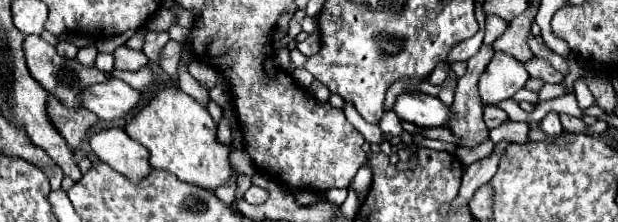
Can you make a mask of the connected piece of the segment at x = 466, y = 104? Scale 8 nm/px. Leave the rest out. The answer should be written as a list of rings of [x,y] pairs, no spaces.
[[[482,45],[480,51],[468,59],[468,69],[464,77],[458,79],[456,97],[452,103],[452,121],[450,129],[460,137],[464,147],[474,147],[488,137],[488,129],[482,121],[482,101],[478,97],[478,77],[486,69],[494,55],[490,45]]]

